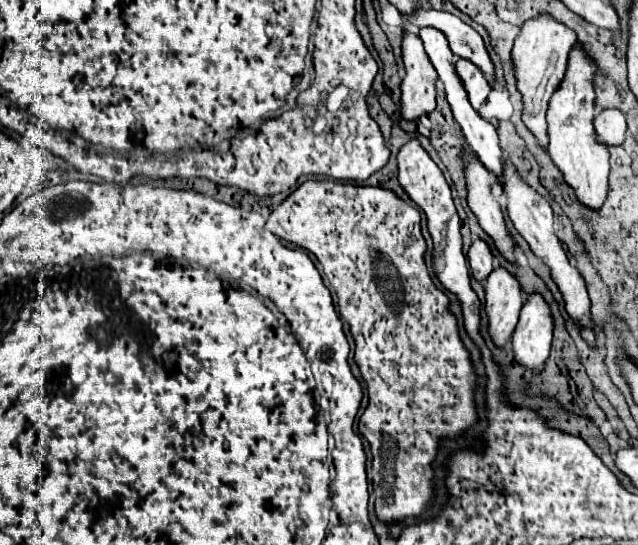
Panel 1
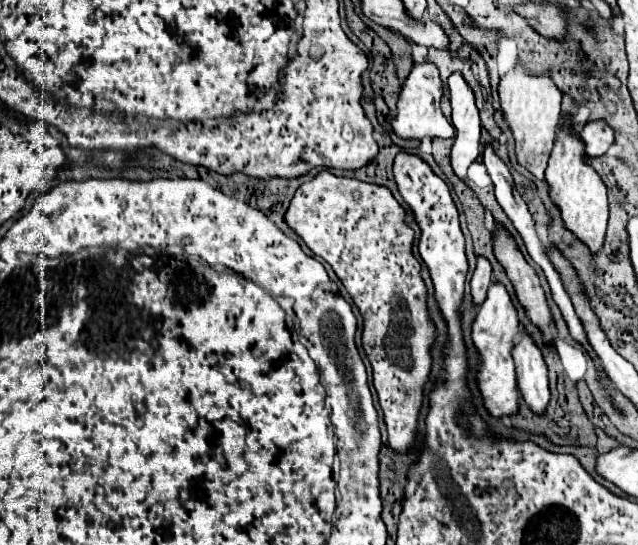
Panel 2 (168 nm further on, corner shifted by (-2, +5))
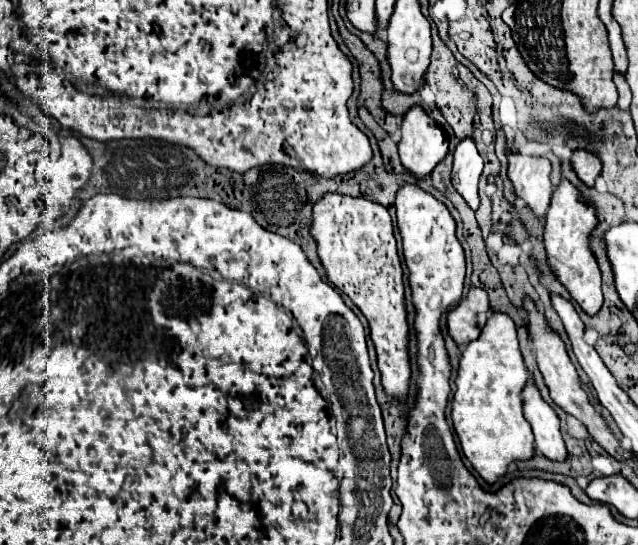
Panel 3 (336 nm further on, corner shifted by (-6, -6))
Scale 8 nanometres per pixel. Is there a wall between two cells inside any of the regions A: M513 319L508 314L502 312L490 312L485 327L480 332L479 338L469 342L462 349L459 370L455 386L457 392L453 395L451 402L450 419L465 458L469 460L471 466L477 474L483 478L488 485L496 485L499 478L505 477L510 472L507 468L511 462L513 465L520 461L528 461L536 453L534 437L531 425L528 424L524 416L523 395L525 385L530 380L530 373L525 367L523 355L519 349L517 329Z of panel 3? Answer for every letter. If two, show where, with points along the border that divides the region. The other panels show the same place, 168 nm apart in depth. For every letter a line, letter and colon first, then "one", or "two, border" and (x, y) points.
A: one

